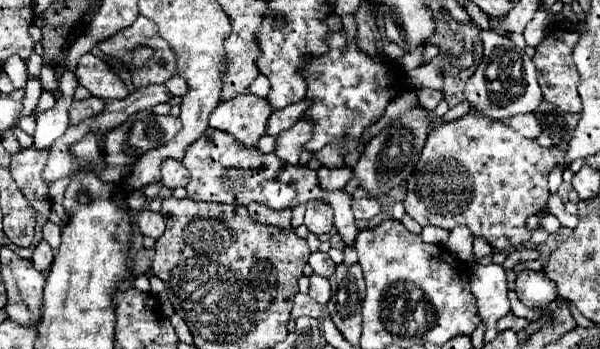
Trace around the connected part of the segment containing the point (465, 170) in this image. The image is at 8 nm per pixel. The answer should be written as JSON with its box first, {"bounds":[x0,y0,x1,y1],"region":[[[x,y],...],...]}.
{"bounds":[403,113,557,251],"region":[[[467,113],[459,121],[441,123],[431,127],[425,147],[419,155],[419,163],[425,163],[425,171],[419,171],[407,179],[407,197],[403,201],[405,211],[421,225],[435,225],[441,229],[455,229],[465,225],[475,237],[483,237],[495,251],[505,251],[509,247],[523,245],[531,239],[531,229],[527,229],[527,217],[539,213],[547,207],[547,175],[557,165],[549,149],[541,147],[533,139],[521,137],[511,129],[509,121],[493,121],[487,115]]]}

